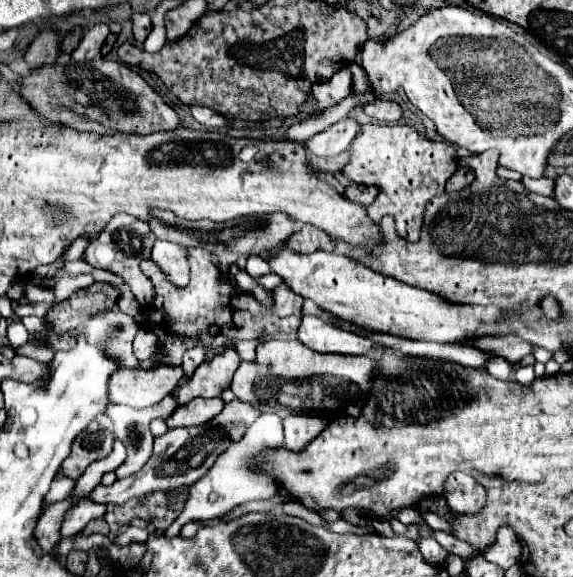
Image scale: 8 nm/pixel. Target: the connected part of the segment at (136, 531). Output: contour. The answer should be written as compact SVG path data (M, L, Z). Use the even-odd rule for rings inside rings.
M130 526L124 534L116 536L112 540L112 544L116 544L116 546L128 546L128 544L134 544L134 542L146 542L146 538L148 538L148 530L146 528Z

